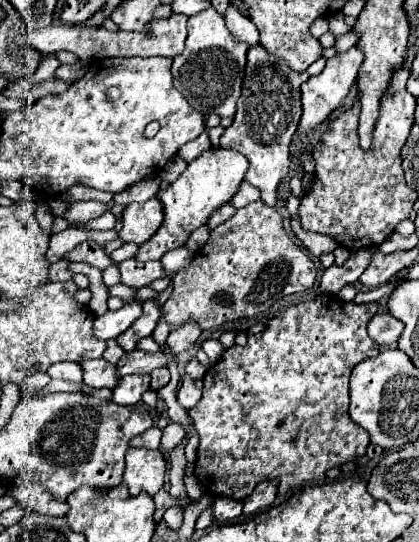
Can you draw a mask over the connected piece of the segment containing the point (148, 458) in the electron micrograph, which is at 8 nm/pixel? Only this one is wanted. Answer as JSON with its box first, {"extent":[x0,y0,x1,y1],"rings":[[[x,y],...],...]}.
{"extent":[124,448,166,496],"rings":[[[128,448],[124,482],[128,484],[132,496],[138,496],[140,492],[154,496],[164,484],[164,472],[166,460],[160,450]]]}

